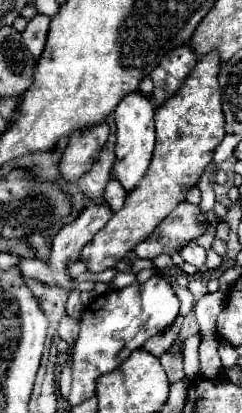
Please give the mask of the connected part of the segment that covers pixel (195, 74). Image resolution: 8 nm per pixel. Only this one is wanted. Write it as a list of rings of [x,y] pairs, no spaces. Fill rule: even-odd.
[[[202,55],[184,79],[182,89],[156,109],[156,147],[152,163],[140,185],[128,193],[124,207],[116,211],[108,225],[104,225],[102,231],[98,231],[96,237],[82,249],[82,261],[90,271],[116,267],[116,263],[124,259],[134,245],[144,241],[172,213],[172,209],[186,199],[188,189],[198,183],[206,165],[212,161],[218,143],[224,139],[218,71],[218,55]]]

